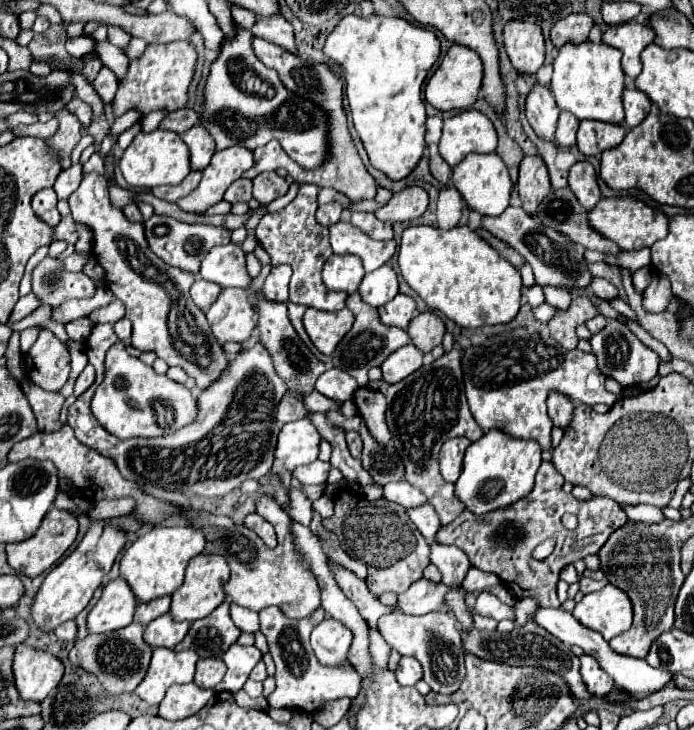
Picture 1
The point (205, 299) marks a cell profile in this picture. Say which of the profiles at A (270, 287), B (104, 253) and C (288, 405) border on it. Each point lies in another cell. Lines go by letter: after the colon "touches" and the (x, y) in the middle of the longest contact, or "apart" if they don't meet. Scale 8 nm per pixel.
A: apart
B: touches (192, 298)
C: apart

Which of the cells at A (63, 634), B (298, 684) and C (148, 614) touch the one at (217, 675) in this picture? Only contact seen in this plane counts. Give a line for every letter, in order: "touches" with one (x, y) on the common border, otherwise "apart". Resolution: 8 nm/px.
A: apart
B: apart
C: apart

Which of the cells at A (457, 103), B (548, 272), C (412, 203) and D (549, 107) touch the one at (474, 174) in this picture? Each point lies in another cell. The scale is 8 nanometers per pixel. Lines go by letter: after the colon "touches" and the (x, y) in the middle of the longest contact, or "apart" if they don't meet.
A: apart
B: touches (495, 215)
C: apart
D: apart

